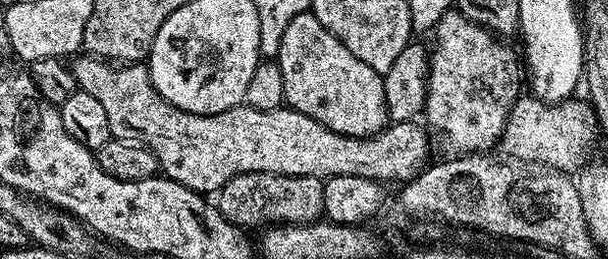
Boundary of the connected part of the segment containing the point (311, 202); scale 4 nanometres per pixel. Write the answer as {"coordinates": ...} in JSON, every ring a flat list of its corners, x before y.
{"coordinates":[[252,171,231,176,216,192,215,205,236,227,264,229,270,225,312,223,322,218,324,182,315,175,272,175]]}

